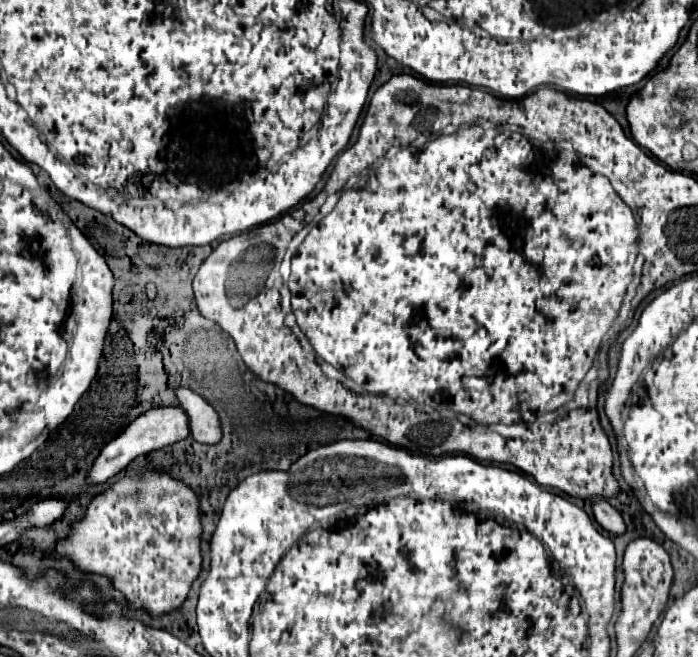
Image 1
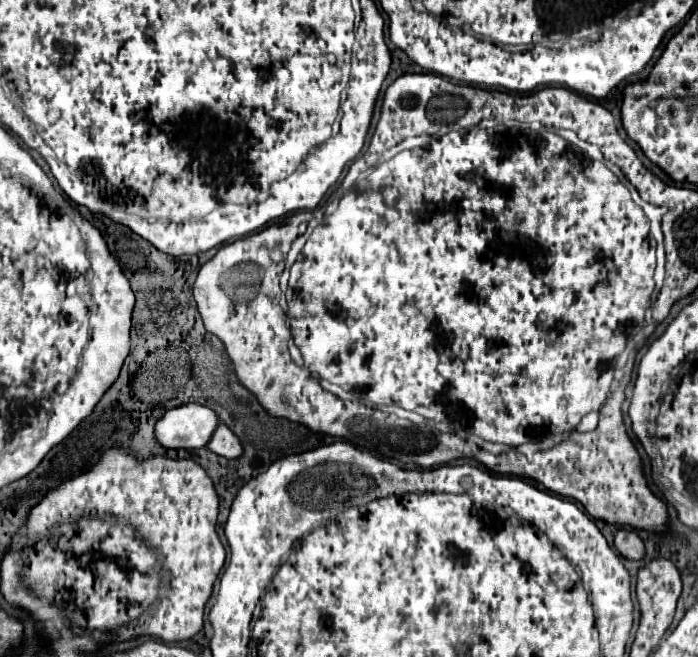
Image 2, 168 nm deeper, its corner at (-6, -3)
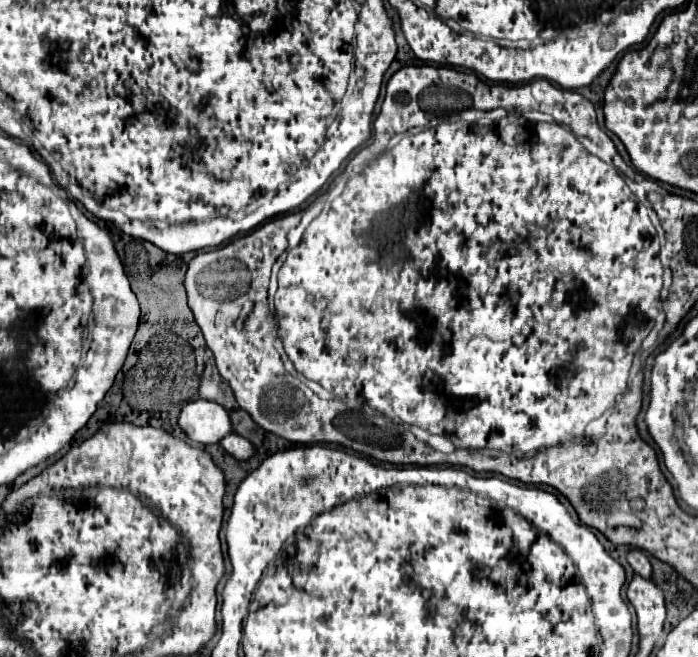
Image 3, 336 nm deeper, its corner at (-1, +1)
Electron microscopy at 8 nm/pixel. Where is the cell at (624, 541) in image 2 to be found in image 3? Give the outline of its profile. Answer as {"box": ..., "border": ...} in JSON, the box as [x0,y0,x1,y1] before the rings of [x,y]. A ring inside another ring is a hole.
{"box":[628,549,652,579],"border":[[[630,549],[628,563],[630,563],[630,567],[634,569],[636,575],[640,575],[644,579],[652,577],[652,565],[650,565],[650,561],[646,559],[646,555],[640,549]]]}

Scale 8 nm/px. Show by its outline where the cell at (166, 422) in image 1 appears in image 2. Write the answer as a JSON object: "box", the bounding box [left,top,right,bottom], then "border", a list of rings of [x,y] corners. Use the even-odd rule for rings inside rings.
{"box":[155,403,219,449],"border":[[[187,403],[169,409],[155,423],[155,441],[165,449],[199,449],[211,439],[219,417],[213,409]]]}

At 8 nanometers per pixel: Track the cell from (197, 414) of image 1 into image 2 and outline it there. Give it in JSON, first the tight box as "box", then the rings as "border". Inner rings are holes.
{"box":[207,423,243,459],"border":[[[225,423],[217,425],[215,433],[211,435],[211,439],[207,443],[207,449],[221,457],[227,457],[227,459],[237,459],[243,453],[239,439],[231,433],[231,429]]]}

